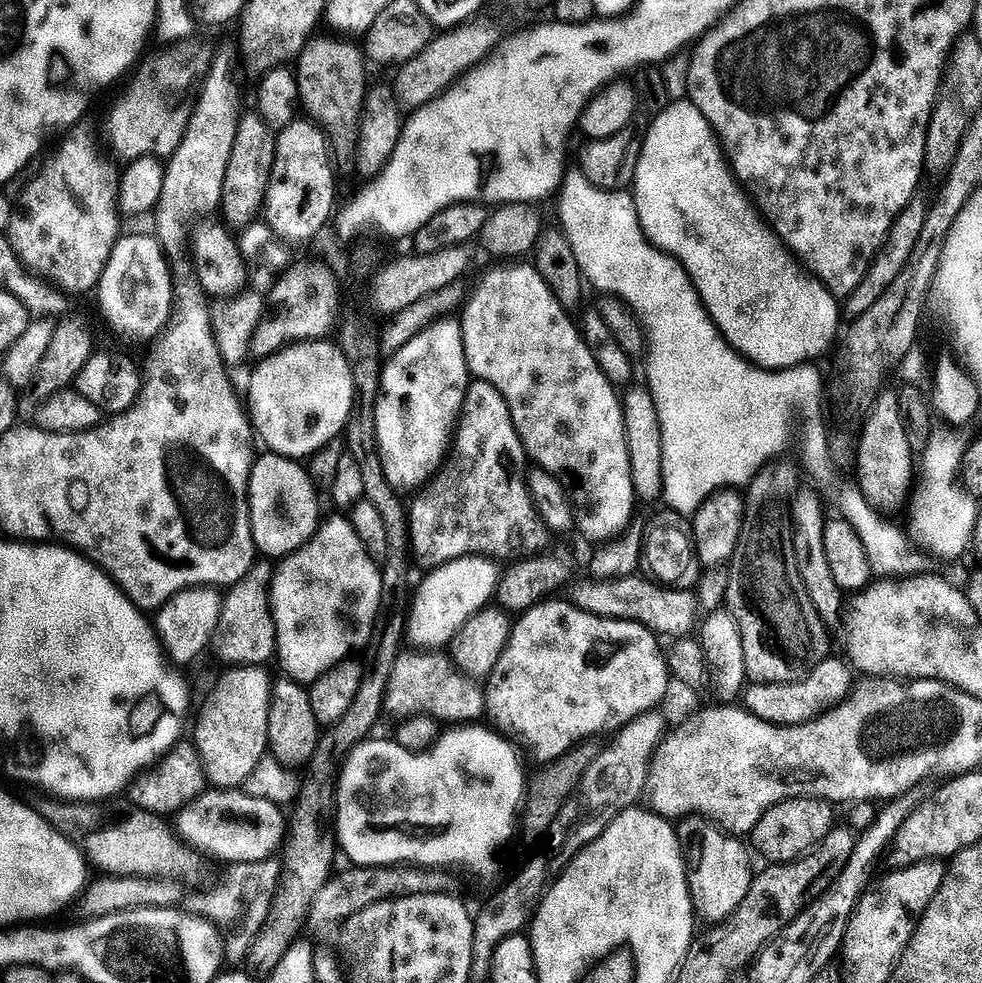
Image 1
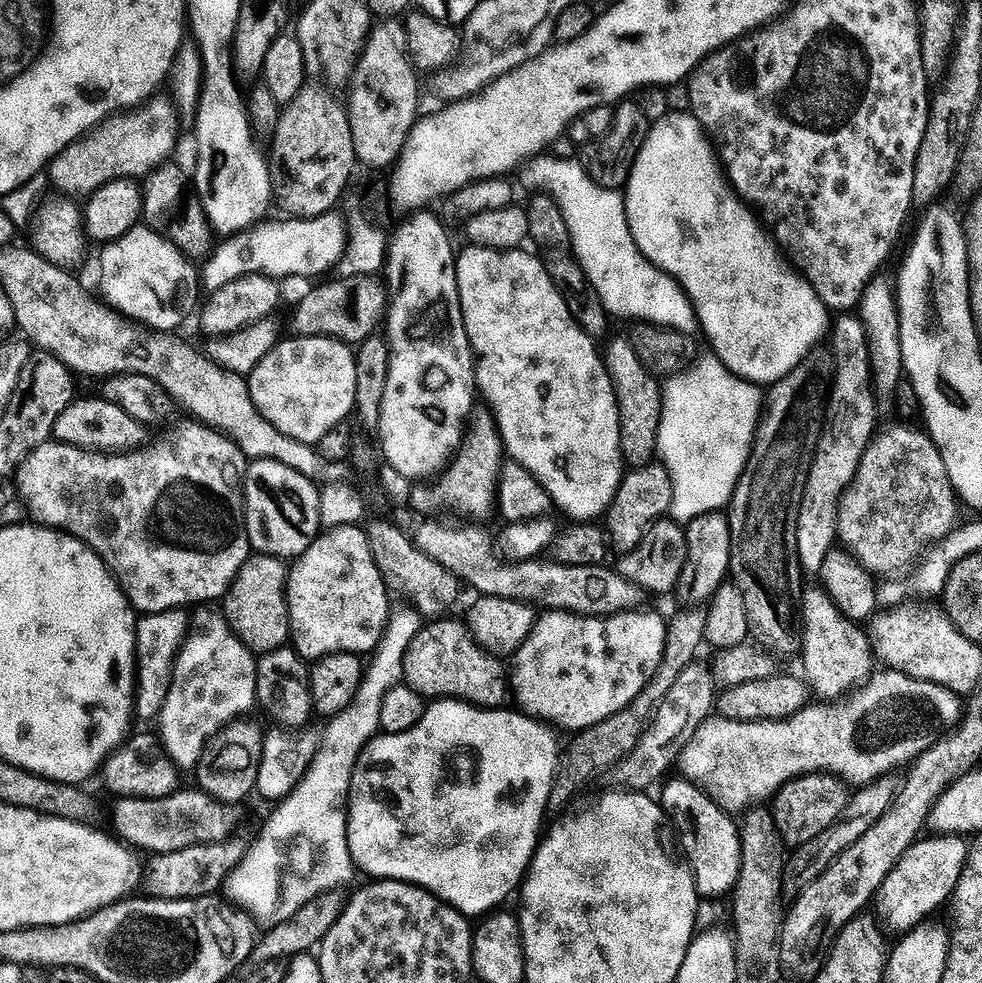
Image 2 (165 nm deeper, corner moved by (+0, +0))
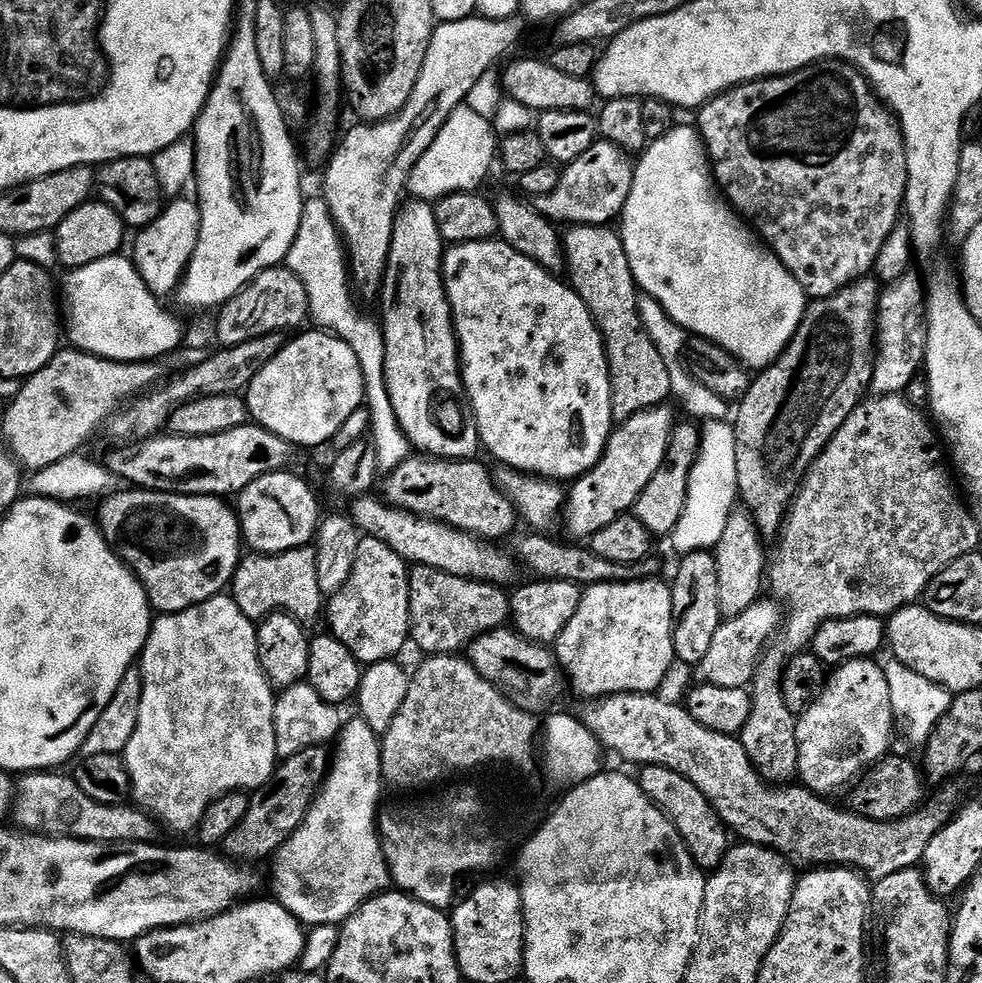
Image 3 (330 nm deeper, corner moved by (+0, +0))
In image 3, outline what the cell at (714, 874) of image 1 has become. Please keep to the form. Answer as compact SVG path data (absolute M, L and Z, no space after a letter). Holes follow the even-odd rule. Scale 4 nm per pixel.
M657 764L641 767L639 772L640 788L651 798L656 807L664 809L664 815L676 827L676 833L688 847L688 852L698 867L702 870L719 868L730 847L730 841L728 841L730 832L714 810L712 803L706 798L706 794L702 794L702 790L698 790L698 786L694 786L694 782L682 778L682 774Z

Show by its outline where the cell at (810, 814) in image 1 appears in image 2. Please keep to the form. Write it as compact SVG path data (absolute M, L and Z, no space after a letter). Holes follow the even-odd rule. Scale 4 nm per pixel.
M827 772L799 776L798 779L785 784L774 797L774 812L778 817L778 827L785 843L799 846L818 838L828 828L834 827L850 808L847 787L849 788L849 785L841 777Z

